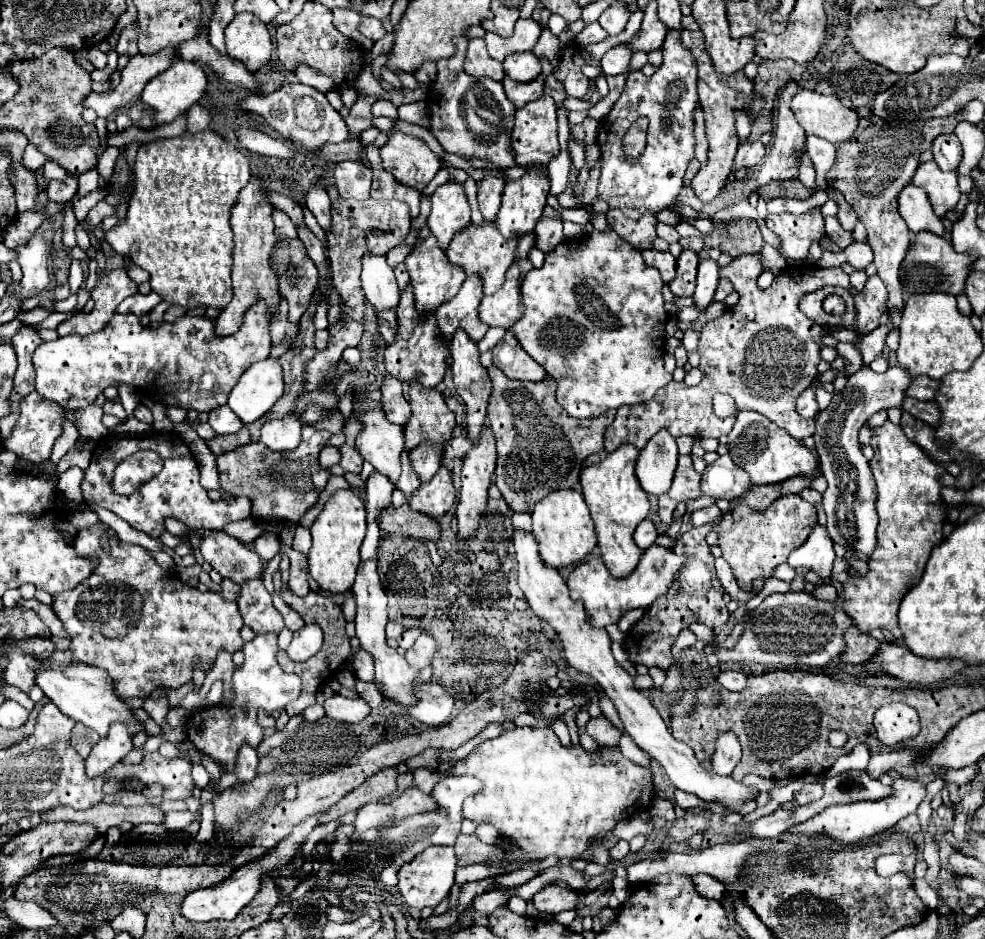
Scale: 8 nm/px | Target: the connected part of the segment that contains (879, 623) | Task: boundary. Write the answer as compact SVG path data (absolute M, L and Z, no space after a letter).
M885 422L883 426L871 430L871 446L875 456L869 464L877 486L877 548L869 558L869 574L851 578L847 584L843 584L845 602L837 604L837 608L845 610L861 632L887 628L897 640L901 640L903 634L897 626L899 602L921 580L933 546L943 542L943 524L947 520L947 512L943 510L941 476L947 474L947 470L941 464L935 464L923 452L923 448L907 440L901 426Z

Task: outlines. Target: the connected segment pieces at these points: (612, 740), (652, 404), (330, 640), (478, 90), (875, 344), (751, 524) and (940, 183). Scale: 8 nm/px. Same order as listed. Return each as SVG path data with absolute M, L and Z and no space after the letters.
M591 718L585 726L585 734L589 734L603 748L617 746L621 738L621 732L613 728L613 724L607 722L607 718Z
M742 254L731 264L721 268L721 278L733 282L739 292L739 302L727 308L719 318L707 322L699 336L699 356L703 380L697 386L687 386L683 381L672 380L669 386L661 388L653 400L623 406L617 410L615 420L605 432L605 450L613 452L619 444L629 442L643 448L653 434L667 428L671 436L693 436L693 438L721 438L733 428L735 416L725 420L713 412L713 396L717 392L729 394L737 410L757 410L787 430L795 440L813 436L815 422L803 418L795 410L797 396L811 384L817 374L819 358L819 336L825 328L809 320L799 310L799 300L811 290L825 286L849 288L849 276L841 268L817 268L817 266L795 266L779 274L767 290L757 288L757 276L763 272L759 254Z
M285 592L285 600L287 600L287 604L289 604L303 620L317 620L317 624L321 626L324 635L321 650L319 650L313 658L309 658L307 662L291 662L285 652L279 652L279 654L277 654L277 662L279 662L285 670L295 672L295 674L303 680L303 692L301 692L301 696L299 696L295 702L287 704L287 714L289 714L289 716L299 716L299 714L303 714L303 710L305 710L309 704L313 704L319 686L325 684L329 678L333 678L333 674L347 662L347 658L351 656L351 644L349 644L349 636L345 634L345 618L343 618L341 606L337 606L337 604L333 602L331 594L309 592L307 596L299 598L299 596L291 596L291 594Z
M467 38L455 40L457 52L451 58L437 60L437 80L431 84L431 132L439 144L459 156L477 156L489 160L493 166L515 166L515 154L511 148L511 130L515 118L515 106L507 100L503 84L487 78L475 78L465 74L463 60L467 50Z
M889 319L885 325L879 326L871 333L859 335L858 338L861 339L858 339L854 345L862 354L863 366L869 366L876 356L883 351L886 345L886 336L893 328L893 323Z
M791 494L777 498L769 508L761 512L739 502L733 508L733 518L735 528L731 532L719 534L719 548L723 550L723 558L729 562L739 588L753 590L755 578L769 578L773 574L773 568L785 562L787 556L807 540L811 528L817 524L817 510L799 494Z
M935 162L921 164L911 182L927 192L937 216L945 216L959 202L957 172L943 172Z

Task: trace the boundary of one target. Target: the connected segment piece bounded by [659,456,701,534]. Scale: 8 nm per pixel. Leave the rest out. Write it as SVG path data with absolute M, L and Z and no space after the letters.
M679 456L673 486L669 488L669 492L665 496L659 496L659 518L661 518L661 522L665 522L665 524L661 524L661 534L665 534L663 532L665 526L671 524L671 514L681 500L693 500L693 498L701 496L699 480L701 480L701 476L693 470L691 456Z

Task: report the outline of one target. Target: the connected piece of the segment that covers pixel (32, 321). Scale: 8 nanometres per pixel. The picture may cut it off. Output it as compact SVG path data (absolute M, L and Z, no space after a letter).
M36 307L33 312L32 310L26 312L20 312L18 314L18 319L28 325L37 325L41 323L46 317L48 317L49 312L41 307Z

